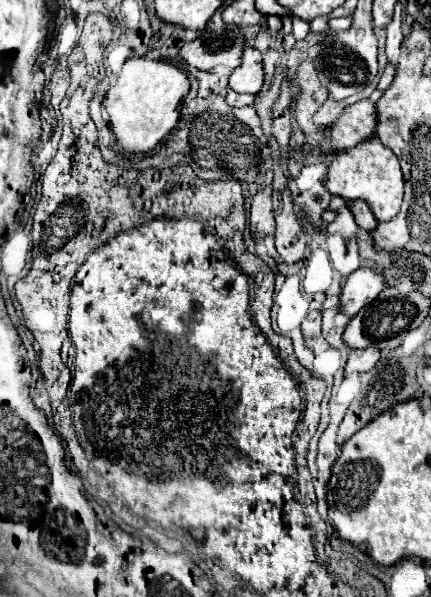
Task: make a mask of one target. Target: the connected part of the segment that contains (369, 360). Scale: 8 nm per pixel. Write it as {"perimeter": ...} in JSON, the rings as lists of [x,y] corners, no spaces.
{"perimeter":[[[366,348],[366,350],[352,350],[348,356],[348,364],[344,374],[362,374],[362,372],[370,372],[376,362],[380,358],[380,350],[378,348]]]}

